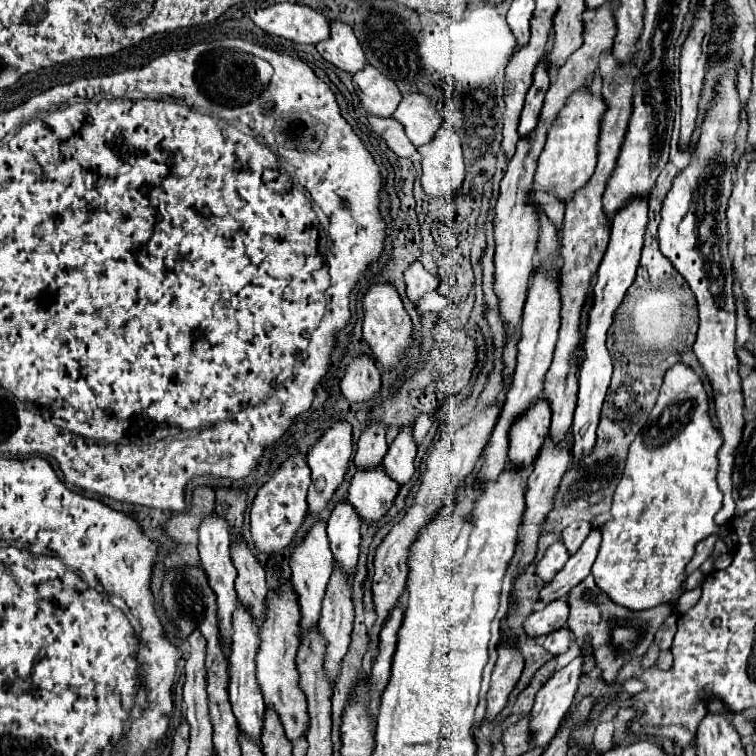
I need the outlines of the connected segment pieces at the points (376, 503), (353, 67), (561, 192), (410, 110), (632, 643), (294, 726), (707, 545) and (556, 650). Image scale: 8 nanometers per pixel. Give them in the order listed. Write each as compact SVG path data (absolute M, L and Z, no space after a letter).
M383 467L375 471L357 469L351 479L347 501L355 507L361 523L369 525L379 523L387 515L397 493L399 485L387 477Z
M331 23L331 37L327 41L317 43L317 51L325 61L331 61L335 67L347 71L347 73L357 73L359 69L365 67L365 53L353 35L353 29L345 23Z
M591 81L583 89L577 89L567 99L567 105L559 111L557 119L553 121L547 133L543 153L539 155L539 167L535 173L535 183L539 187L543 187L545 191L549 189L563 201L569 201L573 193L581 189L585 181L589 181L597 163L597 141L599 141L601 117L605 115L605 109L607 105L603 97L593 95Z
M419 93L405 95L393 113L393 119L403 123L407 137L415 147L421 147L433 139L433 133L441 129L443 119L437 109L429 105L429 99Z
M593 575L585 577L585 581L581 581L577 587L571 589L569 607L571 613L567 623L575 635L575 643L579 645L579 649L583 649L589 637L597 667L603 671L603 679L609 683L613 683L617 671L625 663L629 663L635 657L643 657L647 653L647 649L655 639L655 633L665 623L665 619L673 613L669 605L657 605L657 609L643 609L641 613L633 613L633 609L625 609L615 601L609 601L607 593L595 585Z
M291 585L281 587L281 593L277 593L269 605L267 605L267 617L261 625L259 637L261 637L261 647L257 655L257 683L263 693L265 705L273 709L279 715L279 721L285 729L285 735L289 741L297 741L305 737L309 729L309 711L307 711L307 701L305 695L299 689L299 673L295 669L295 655L299 647L299 605L297 597L291 589Z
M707 537L705 541L701 541L695 549L695 555L693 555L693 561L689 561L689 569L685 569L685 575L691 575L695 569L699 569L709 557L711 557L711 551L713 551L713 545L715 545L717 537Z
M565 627L565 629L557 629L557 631L553 631L551 635L545 635L543 641L541 641L541 645L543 645L551 655L561 655L561 653L565 653L567 647L569 647L569 643L571 643L571 631L569 631L567 627Z

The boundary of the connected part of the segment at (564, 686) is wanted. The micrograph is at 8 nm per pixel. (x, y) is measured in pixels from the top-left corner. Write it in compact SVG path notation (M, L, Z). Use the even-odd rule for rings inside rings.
M579 655L569 665L553 671L541 687L541 691L537 693L531 711L531 741L535 747L547 747L549 741L555 737L561 719L565 717L575 699L581 677L583 673Z

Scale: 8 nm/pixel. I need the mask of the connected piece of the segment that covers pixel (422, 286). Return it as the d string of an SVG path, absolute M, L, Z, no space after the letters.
M413 263L407 271L405 271L405 283L407 283L407 297L411 299L411 303L417 307L419 301L431 293L439 289L439 277L427 273L423 269L421 263Z

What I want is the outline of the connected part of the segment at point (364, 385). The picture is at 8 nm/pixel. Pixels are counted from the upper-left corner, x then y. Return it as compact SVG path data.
M361 355L347 365L345 377L341 381L341 393L351 405L363 405L369 399L379 397L379 391L381 375L369 355Z

